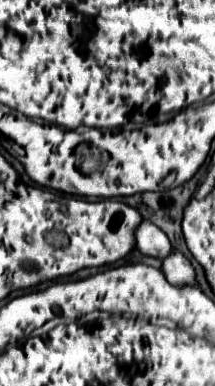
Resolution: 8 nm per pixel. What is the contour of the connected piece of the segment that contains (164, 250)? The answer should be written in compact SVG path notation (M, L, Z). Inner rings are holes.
M142 221L142 225L136 229L136 249L142 255L150 255L162 261L162 257L170 255L172 243L168 241L166 233L158 229L154 223Z

